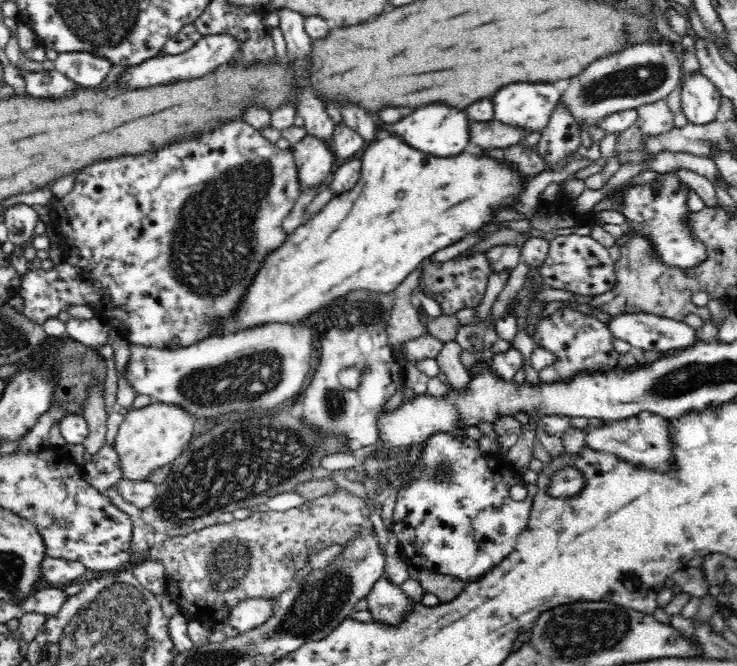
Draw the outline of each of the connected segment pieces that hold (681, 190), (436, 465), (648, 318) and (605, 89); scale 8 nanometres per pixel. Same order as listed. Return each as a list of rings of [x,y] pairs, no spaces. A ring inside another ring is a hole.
[[[661,174],[658,180],[630,186],[623,190],[623,203],[617,210],[624,214],[630,223],[630,231],[640,232],[642,237],[652,241],[654,253],[664,265],[680,269],[695,268],[707,258],[706,246],[694,237],[688,224],[688,189],[689,186],[680,180],[671,179],[676,174]],[[657,190],[657,195],[654,195]]]
[[[450,433],[431,434],[423,442],[423,452],[414,465],[413,481],[398,491],[393,512],[391,530],[402,549],[402,558],[411,568],[448,574],[466,583],[482,578],[515,549],[517,538],[526,528],[532,512],[538,487],[525,480],[520,471],[513,469],[499,455],[480,451],[475,439],[466,437],[460,441]],[[512,486],[524,486],[527,496],[523,500],[513,500],[510,497]]]
[[[646,313],[613,315],[607,322],[613,338],[628,342],[634,348],[661,353],[675,348],[687,349],[697,341],[699,334],[684,321]]]
[[[646,42],[624,47],[620,52],[590,62],[584,72],[570,77],[568,89],[560,95],[559,102],[569,108],[578,124],[596,127],[610,114],[666,99],[683,76],[681,55],[665,43]]]

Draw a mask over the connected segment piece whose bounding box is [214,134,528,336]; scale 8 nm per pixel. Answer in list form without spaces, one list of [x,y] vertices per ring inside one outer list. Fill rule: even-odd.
[[[390,134],[368,143],[358,156],[361,160],[358,182],[350,190],[335,194],[321,211],[307,218],[304,225],[288,235],[280,248],[268,254],[249,284],[242,304],[233,315],[223,320],[223,325],[214,335],[230,335],[270,322],[296,324],[346,297],[352,290],[392,294],[432,254],[456,244],[468,234],[481,231],[487,223],[495,221],[494,210],[509,207],[525,190],[528,180],[515,166],[480,156],[483,155],[466,154],[465,150],[450,158],[440,158],[413,149]]]

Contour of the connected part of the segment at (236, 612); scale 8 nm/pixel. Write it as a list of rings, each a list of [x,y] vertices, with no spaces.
[[[276,597],[241,600],[234,608],[230,609],[228,618],[220,626],[230,624],[239,633],[258,628],[274,614],[274,604],[276,604]]]

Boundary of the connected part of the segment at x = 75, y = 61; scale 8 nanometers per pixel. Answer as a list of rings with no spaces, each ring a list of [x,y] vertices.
[[[86,51],[60,52],[53,61],[54,68],[82,86],[98,86],[112,68],[111,60]]]

